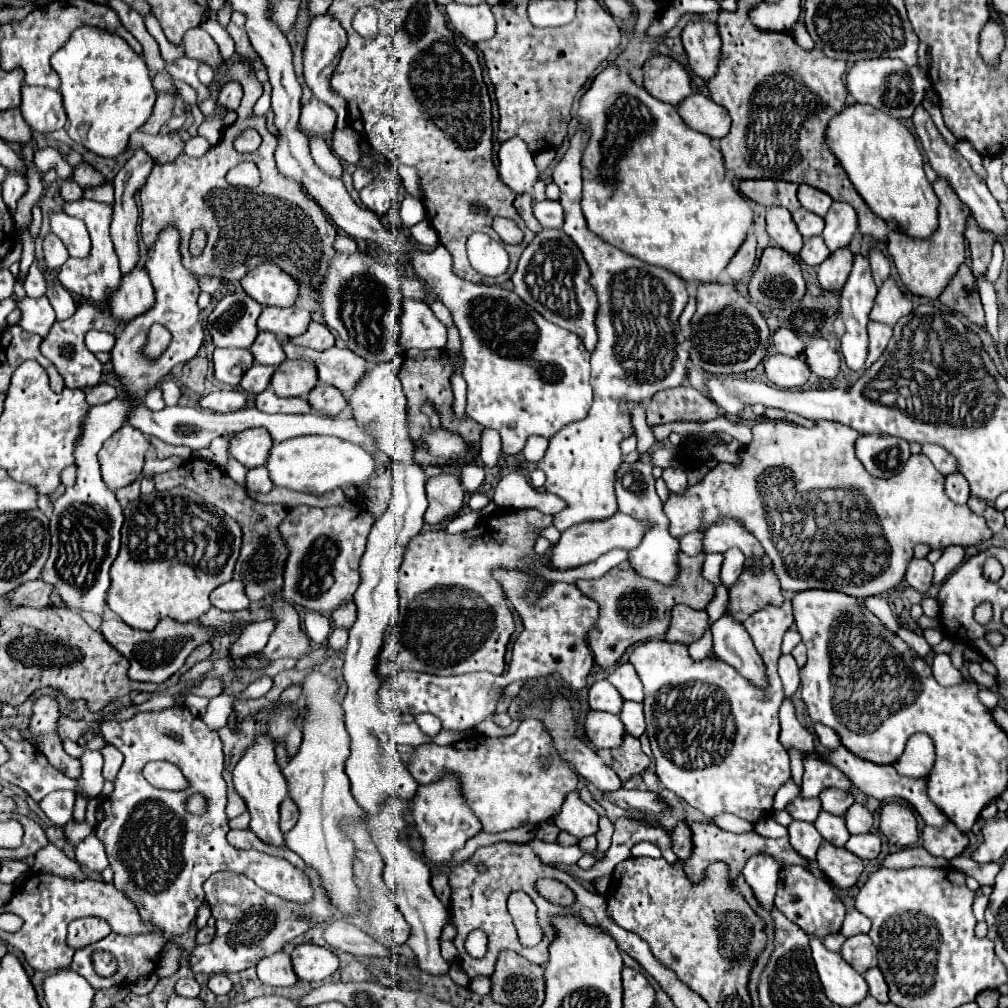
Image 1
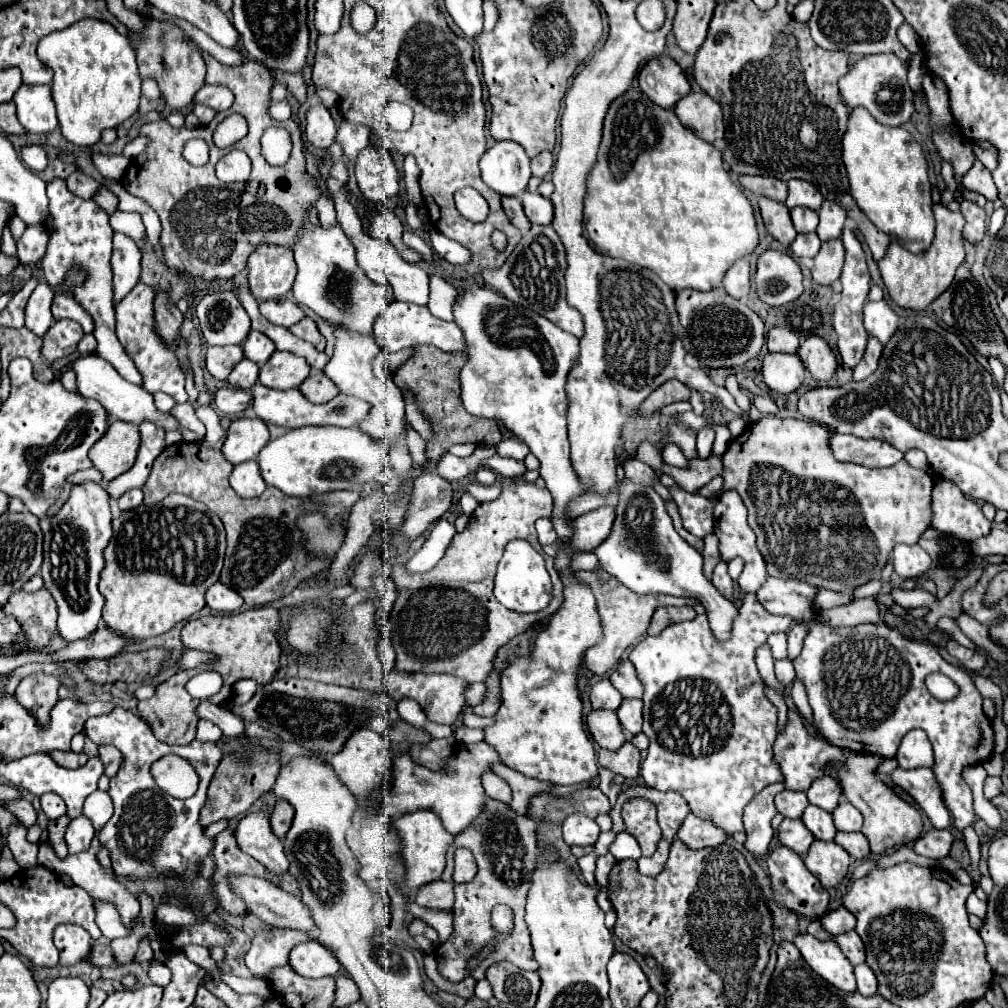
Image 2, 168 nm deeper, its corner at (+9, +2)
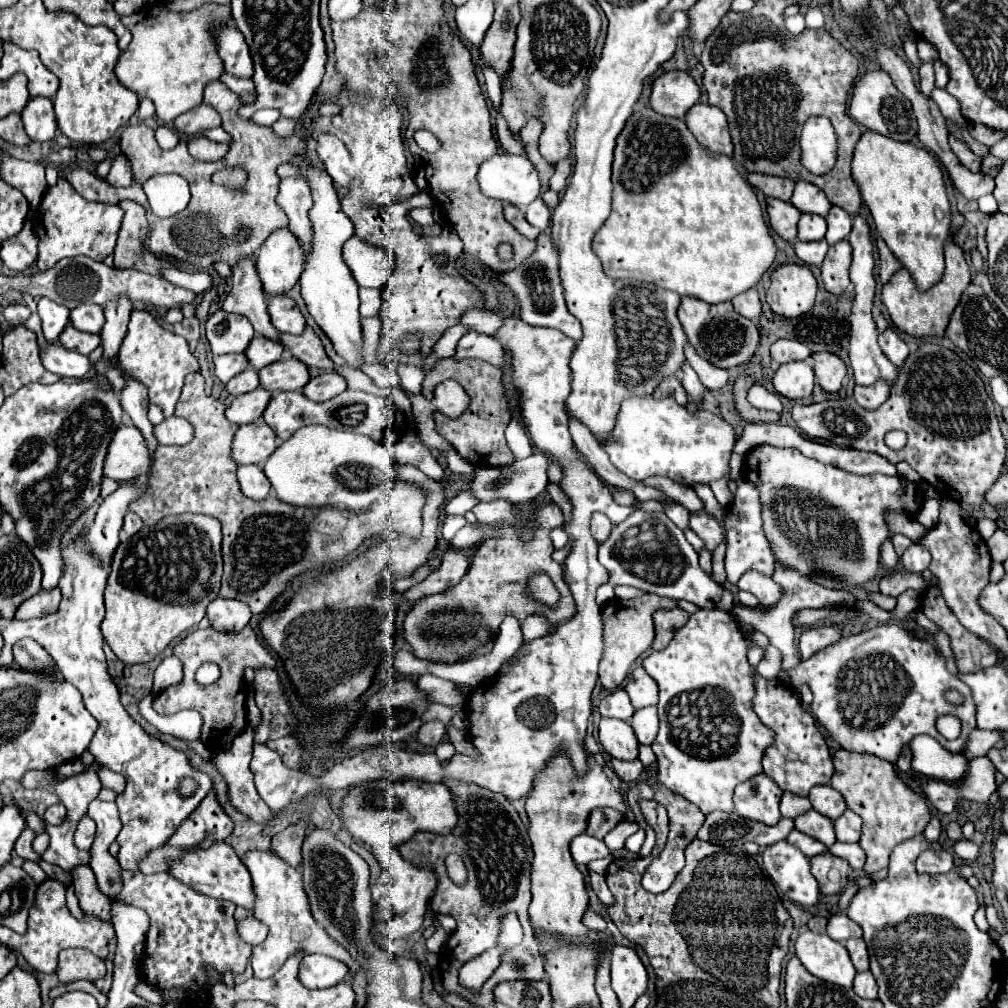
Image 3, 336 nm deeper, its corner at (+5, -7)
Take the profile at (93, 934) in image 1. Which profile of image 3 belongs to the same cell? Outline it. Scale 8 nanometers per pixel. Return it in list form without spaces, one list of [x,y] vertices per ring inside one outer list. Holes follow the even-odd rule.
[[[68,948],[60,952],[60,962],[56,970],[62,984],[76,980],[98,980],[106,974],[106,966],[102,958],[96,958],[86,948]]]

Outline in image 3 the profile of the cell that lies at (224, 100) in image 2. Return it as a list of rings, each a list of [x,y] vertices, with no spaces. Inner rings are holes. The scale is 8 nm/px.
[[[202,102],[200,106],[192,108],[190,112],[186,114],[180,114],[174,122],[174,128],[180,132],[180,134],[190,134],[188,138],[192,136],[198,136],[204,128],[216,128],[220,126],[220,114],[214,106]]]

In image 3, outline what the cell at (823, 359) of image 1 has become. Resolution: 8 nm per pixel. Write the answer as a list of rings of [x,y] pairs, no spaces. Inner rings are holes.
[[[816,352],[816,354],[812,354],[812,360],[814,360],[816,384],[828,394],[838,392],[844,376],[846,376],[844,362],[830,352]]]

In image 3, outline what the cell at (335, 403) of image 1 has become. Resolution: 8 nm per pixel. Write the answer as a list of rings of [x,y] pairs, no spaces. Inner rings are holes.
[[[326,372],[320,374],[316,378],[312,378],[306,386],[304,386],[304,394],[312,400],[312,402],[326,402],[332,400],[334,396],[338,396],[340,392],[346,390],[346,382],[342,376],[338,376],[336,372]]]

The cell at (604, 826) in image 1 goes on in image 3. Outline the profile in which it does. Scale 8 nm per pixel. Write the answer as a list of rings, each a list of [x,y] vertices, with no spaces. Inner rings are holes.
[[[624,820],[624,822],[620,822],[616,828],[612,828],[612,830],[604,836],[604,842],[606,842],[608,848],[612,848],[612,850],[620,850],[620,848],[624,848],[626,838],[632,836],[636,830],[638,830],[638,826],[636,826],[634,822]]]

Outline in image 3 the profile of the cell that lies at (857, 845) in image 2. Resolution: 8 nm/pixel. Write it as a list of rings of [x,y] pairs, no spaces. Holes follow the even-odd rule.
[[[836,842],[830,852],[838,858],[844,858],[854,870],[862,870],[864,862],[866,862],[866,854],[860,848],[860,844],[844,844],[844,842]]]

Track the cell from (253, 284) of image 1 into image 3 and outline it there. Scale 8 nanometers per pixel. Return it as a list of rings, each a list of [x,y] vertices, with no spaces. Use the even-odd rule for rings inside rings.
[[[276,230],[262,244],[256,270],[266,296],[286,294],[298,284],[304,272],[304,252],[290,230]]]

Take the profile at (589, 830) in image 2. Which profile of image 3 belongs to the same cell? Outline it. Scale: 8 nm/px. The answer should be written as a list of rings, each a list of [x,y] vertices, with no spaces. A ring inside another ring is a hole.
[[[580,834],[576,836],[572,842],[570,842],[570,852],[572,852],[572,858],[576,864],[588,864],[590,860],[596,860],[596,858],[606,858],[606,856],[612,856],[612,858],[626,858],[626,860],[632,860],[634,854],[628,852],[628,850],[618,850],[618,852],[610,852],[608,846],[594,838],[594,836],[588,836],[588,834]]]

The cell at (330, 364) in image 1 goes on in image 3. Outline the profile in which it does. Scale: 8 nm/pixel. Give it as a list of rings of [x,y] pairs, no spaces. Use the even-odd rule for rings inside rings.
[[[250,258],[242,260],[232,272],[234,272],[232,290],[226,294],[226,298],[222,302],[222,310],[246,316],[252,322],[258,336],[278,342],[280,332],[270,322],[266,296],[264,296],[262,282],[258,278],[254,260],[250,260]]]

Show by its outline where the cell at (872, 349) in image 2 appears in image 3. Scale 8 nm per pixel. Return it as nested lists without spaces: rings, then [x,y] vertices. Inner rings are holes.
[[[884,378],[876,380],[870,386],[854,386],[854,398],[864,408],[878,408],[890,394],[890,386]]]

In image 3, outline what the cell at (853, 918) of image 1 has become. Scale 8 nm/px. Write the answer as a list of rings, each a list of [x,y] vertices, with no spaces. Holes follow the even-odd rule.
[[[836,914],[828,920],[828,936],[836,942],[846,942],[848,938],[862,938],[860,926],[844,914]]]

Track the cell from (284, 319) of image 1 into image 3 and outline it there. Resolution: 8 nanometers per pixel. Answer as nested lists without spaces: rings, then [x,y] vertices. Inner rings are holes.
[[[274,296],[270,298],[270,306],[268,306],[272,324],[276,326],[278,332],[286,332],[286,334],[300,334],[306,326],[306,320],[302,316],[302,312],[298,310],[296,302],[290,300],[288,296]]]

